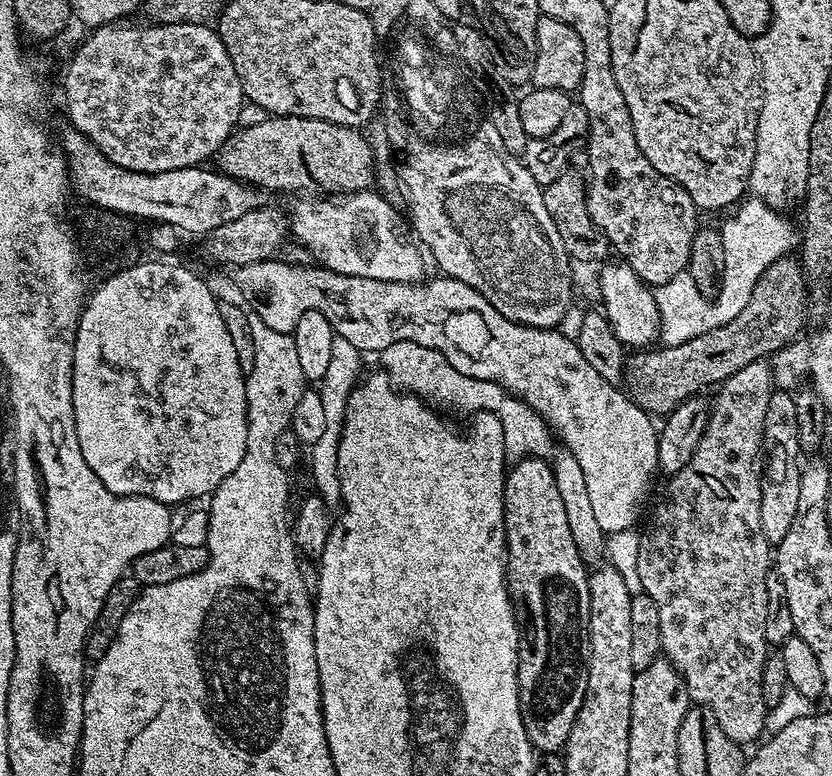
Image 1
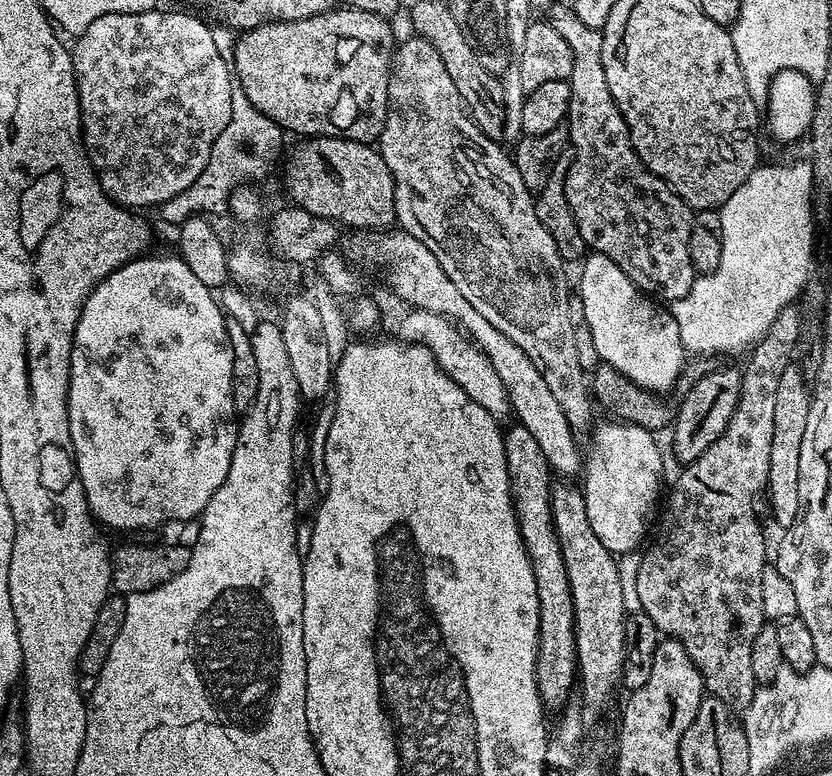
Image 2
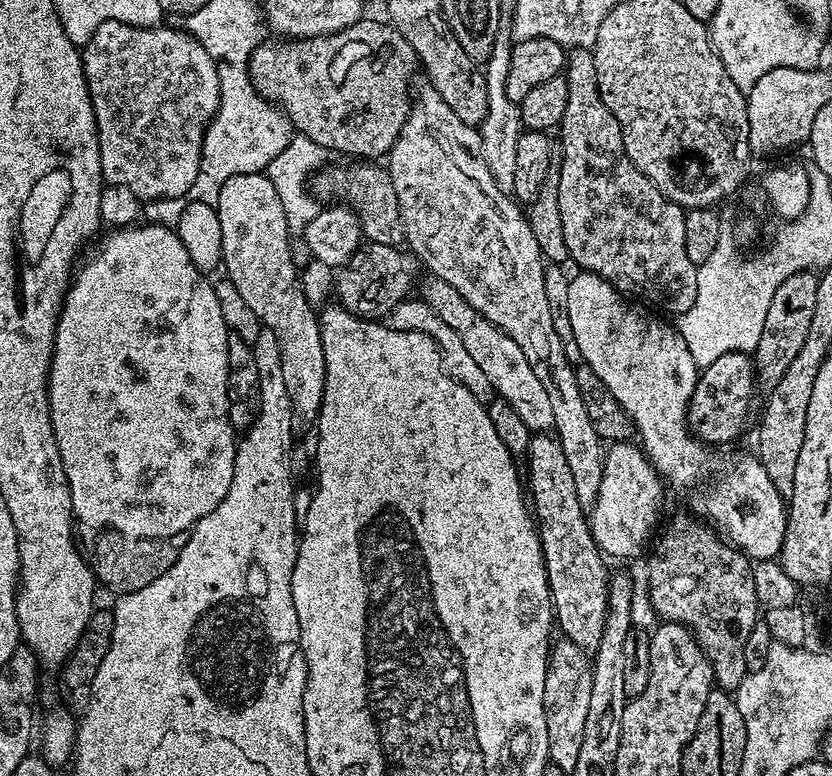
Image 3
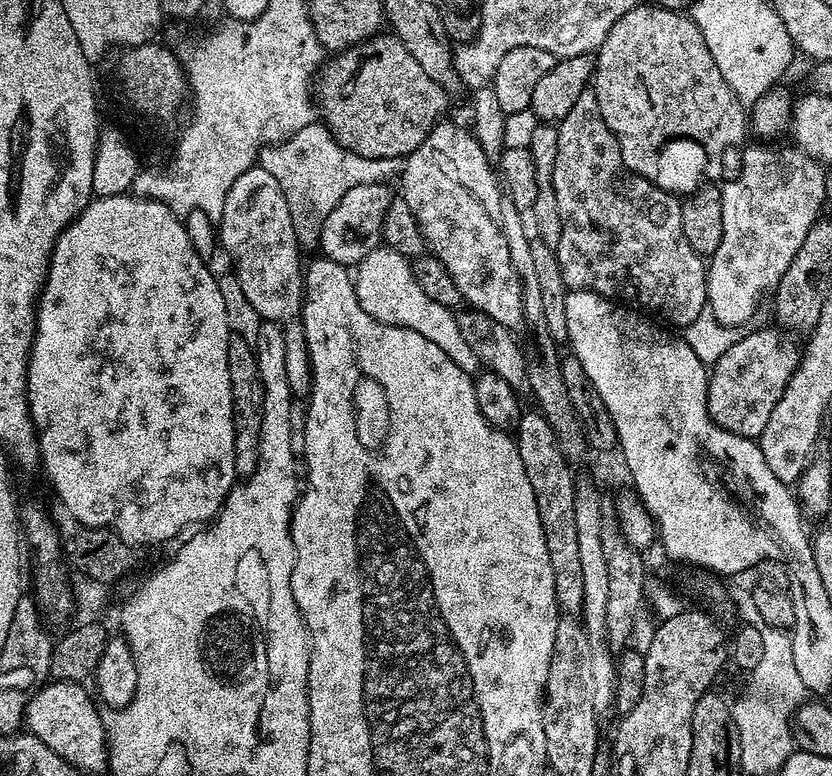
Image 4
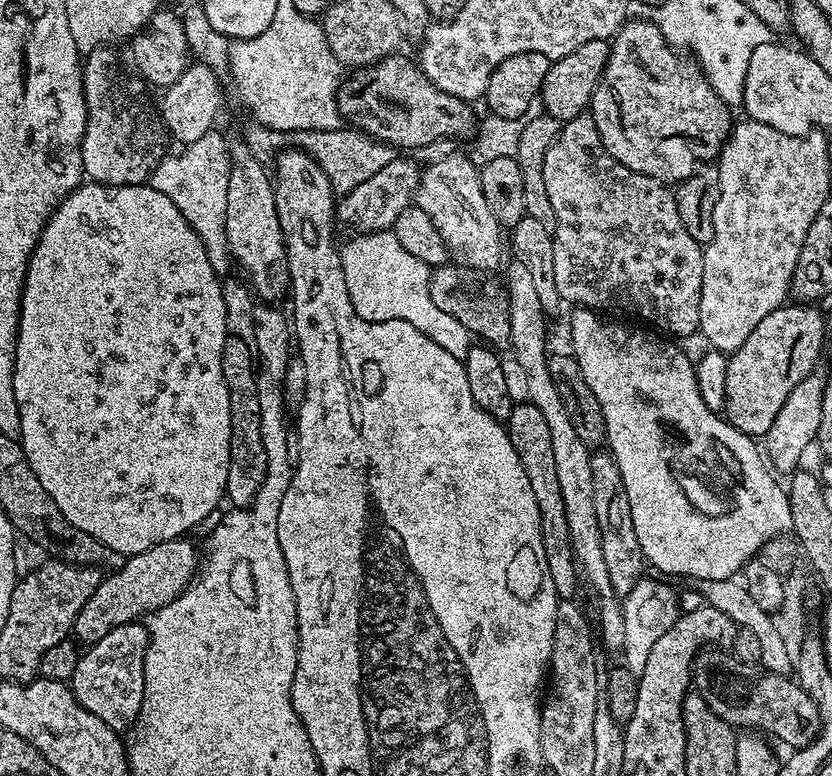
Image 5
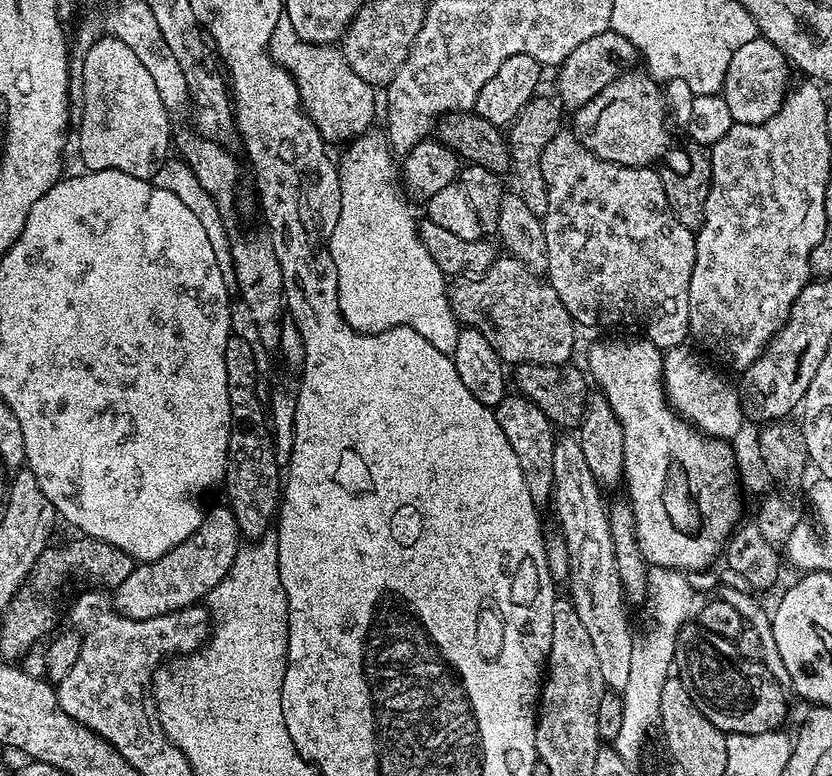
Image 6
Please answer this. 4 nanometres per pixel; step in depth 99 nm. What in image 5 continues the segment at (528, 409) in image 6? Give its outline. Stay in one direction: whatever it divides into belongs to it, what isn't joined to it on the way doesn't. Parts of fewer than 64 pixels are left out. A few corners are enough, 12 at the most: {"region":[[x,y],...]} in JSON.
{"region":[[532,403],[506,421],[538,502],[542,550],[560,600],[572,600],[572,552],[553,443]]}

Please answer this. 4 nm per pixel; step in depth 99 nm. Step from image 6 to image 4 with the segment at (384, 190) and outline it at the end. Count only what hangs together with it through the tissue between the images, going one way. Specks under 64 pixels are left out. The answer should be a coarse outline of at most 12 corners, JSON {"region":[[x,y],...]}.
{"region":[[375,248],[355,269],[371,320],[414,330],[469,374],[457,313],[418,286],[409,257]]}

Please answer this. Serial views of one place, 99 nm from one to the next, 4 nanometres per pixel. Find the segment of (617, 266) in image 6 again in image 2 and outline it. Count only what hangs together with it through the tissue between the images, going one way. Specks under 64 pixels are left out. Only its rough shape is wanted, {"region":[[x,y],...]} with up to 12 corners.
{"region":[[567,8],[564,193],[580,237],[661,301],[690,291],[693,209],[638,158],[600,32]]}

